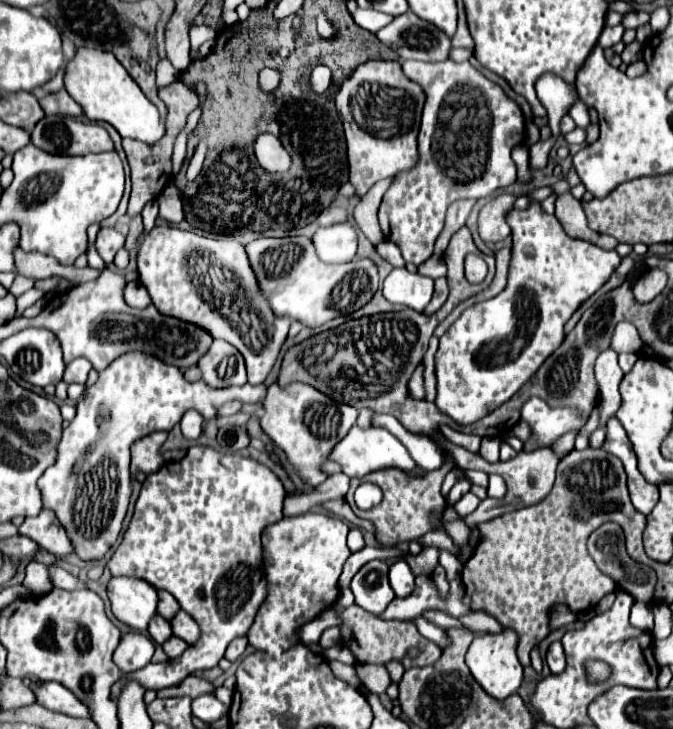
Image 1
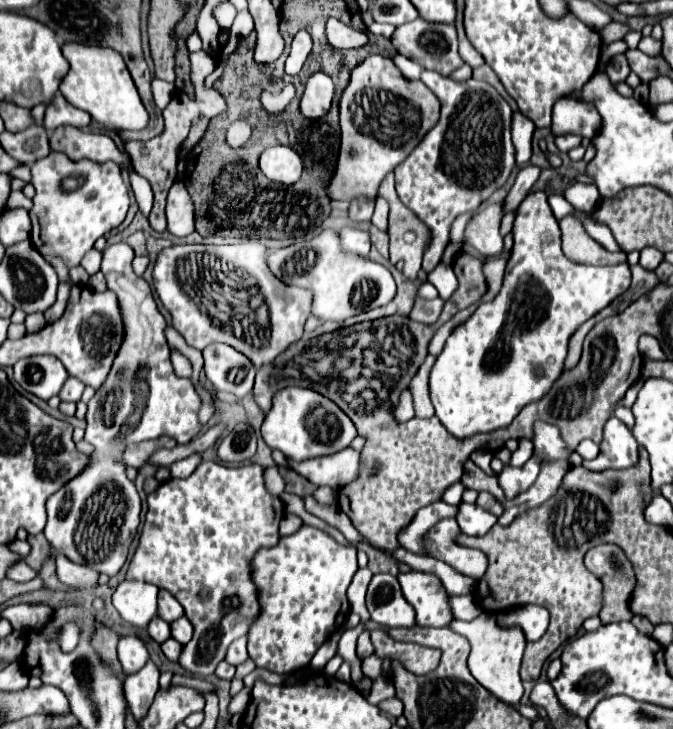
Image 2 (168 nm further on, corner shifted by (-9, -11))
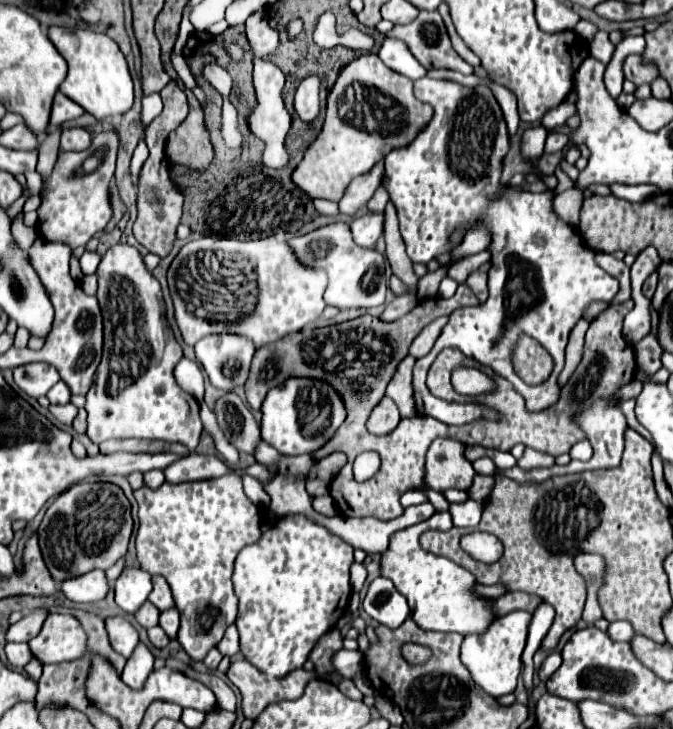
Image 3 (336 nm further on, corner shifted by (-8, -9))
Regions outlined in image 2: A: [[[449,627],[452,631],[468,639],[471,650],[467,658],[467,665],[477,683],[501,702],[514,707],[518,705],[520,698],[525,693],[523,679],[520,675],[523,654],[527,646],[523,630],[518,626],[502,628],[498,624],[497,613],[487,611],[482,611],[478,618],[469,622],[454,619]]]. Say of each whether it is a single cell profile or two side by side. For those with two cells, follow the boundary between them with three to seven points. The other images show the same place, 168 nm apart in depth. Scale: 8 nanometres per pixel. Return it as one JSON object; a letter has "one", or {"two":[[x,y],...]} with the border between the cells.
{"A":"one"}

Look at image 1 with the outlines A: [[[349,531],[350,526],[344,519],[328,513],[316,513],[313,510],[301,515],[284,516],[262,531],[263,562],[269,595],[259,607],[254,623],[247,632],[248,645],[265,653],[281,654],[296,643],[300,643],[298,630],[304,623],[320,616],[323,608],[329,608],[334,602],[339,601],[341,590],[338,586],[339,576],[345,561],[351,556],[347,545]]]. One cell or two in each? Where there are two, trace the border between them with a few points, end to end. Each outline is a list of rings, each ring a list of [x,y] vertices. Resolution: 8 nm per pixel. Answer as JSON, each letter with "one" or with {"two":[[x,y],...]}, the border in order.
{"A":"one"}

